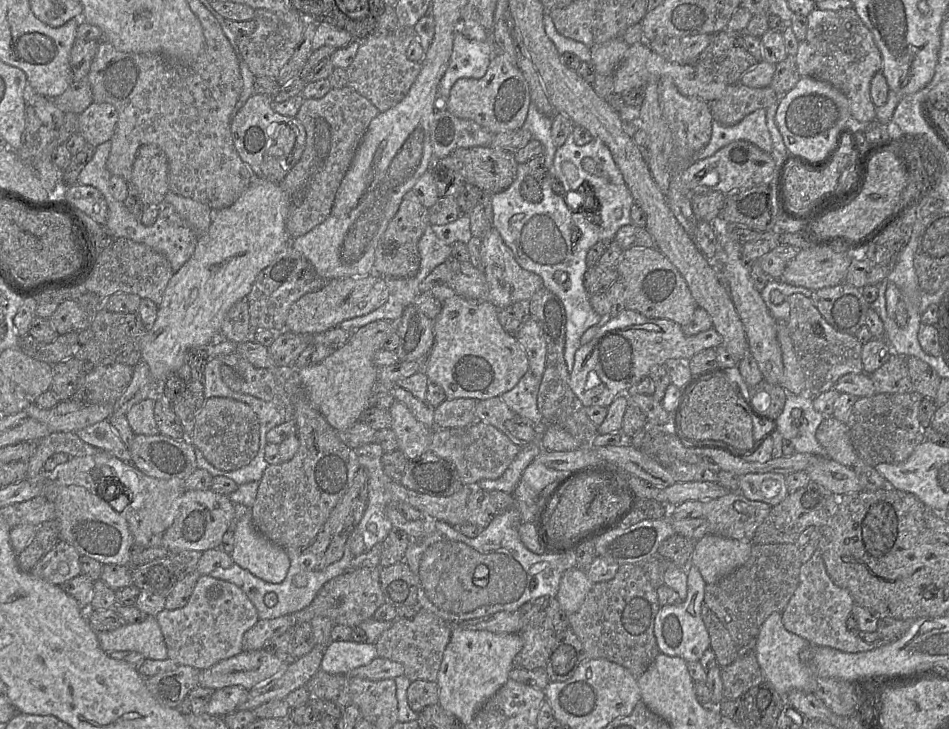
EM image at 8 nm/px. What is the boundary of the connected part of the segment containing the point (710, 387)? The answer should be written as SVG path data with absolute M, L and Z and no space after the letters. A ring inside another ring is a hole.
M715 372L695 384L683 398L674 417L675 433L686 439L725 444L738 452L753 448L753 412L744 402L738 385L726 373Z

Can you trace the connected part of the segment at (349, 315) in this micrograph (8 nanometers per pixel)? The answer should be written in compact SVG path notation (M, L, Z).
M381 275L342 277L328 281L320 290L307 293L290 308L285 329L302 335L312 335L338 327L345 320L367 315L384 305L389 289Z

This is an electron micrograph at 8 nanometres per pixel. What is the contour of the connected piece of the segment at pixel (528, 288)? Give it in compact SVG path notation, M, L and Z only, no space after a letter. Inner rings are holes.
M493 227L481 240L480 255L482 271L488 284L486 301L492 302L498 309L503 309L516 302L529 301L537 291L544 287L543 280L539 275L519 266L511 249Z

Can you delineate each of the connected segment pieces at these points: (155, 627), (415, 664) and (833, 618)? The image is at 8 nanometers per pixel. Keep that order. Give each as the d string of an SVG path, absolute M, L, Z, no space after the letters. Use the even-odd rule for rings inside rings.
M149 616L141 623L125 624L114 631L99 632L98 640L101 649L109 655L117 651L135 651L141 653L145 659L168 658L156 616Z
M421 609L413 618L395 619L375 643L377 657L398 662L411 682L436 681L444 651L451 637L451 626L433 612Z
M818 548L811 559L802 564L799 574L799 585L781 613L784 627L810 643L827 646L847 653L857 653L874 650L888 642L878 639L873 643L862 640L857 632L847 628L847 619L852 615L855 602L848 590L835 584L830 578L821 550Z

